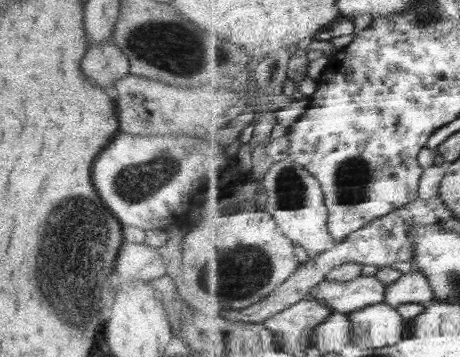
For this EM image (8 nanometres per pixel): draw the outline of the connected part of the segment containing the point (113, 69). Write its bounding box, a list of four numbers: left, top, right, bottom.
[80,38,128,88]

